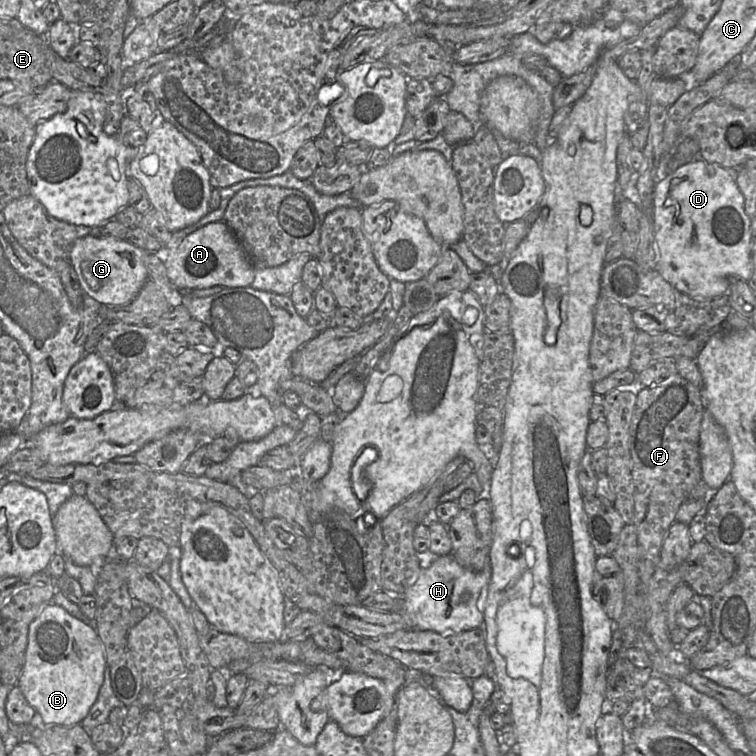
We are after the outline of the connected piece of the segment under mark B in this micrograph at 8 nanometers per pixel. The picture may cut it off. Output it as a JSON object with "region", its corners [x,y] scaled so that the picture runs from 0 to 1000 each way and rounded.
{"region":[[[62,800],[38,828],[32,881],[22,909],[46,938],[48,952],[56,960],[106,959],[128,926],[138,901],[139,882],[139,861],[128,836],[81,802]]]}

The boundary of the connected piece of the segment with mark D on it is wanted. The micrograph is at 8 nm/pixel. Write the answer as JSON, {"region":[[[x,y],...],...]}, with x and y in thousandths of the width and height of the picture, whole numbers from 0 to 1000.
{"region":[[[927,208],[918,209],[901,218],[889,229],[869,239],[864,262],[864,294],[866,320],[870,329],[870,348],[868,357],[884,372],[897,388],[906,388],[915,394],[943,394],[963,389],[974,370],[989,372],[995,365],[995,329],[993,329],[993,292],[985,280],[984,259],[972,238],[972,225],[964,225],[948,216],[939,216]]]}

